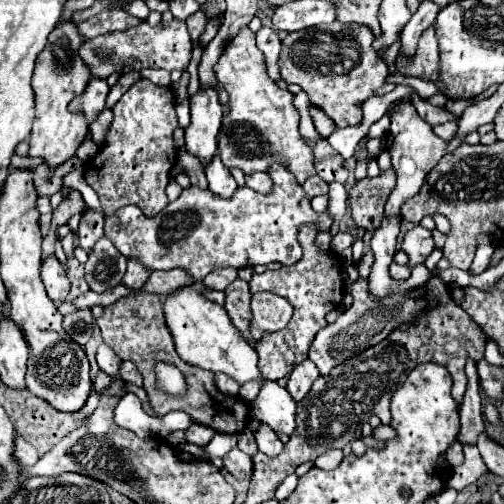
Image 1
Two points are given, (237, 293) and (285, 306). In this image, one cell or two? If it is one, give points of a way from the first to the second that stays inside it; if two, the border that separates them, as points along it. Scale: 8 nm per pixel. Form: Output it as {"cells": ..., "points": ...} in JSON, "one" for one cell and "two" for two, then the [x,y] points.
{"cells":"two","points":[[252,294],[252,319],[250,322],[250,330],[253,334],[253,337],[255,338],[255,341],[258,342]]}

